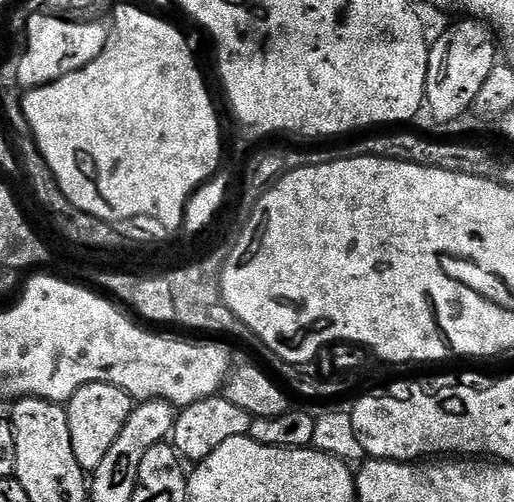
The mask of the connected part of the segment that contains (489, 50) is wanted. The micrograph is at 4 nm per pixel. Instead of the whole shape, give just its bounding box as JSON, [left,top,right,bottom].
[425,18,498,123]

